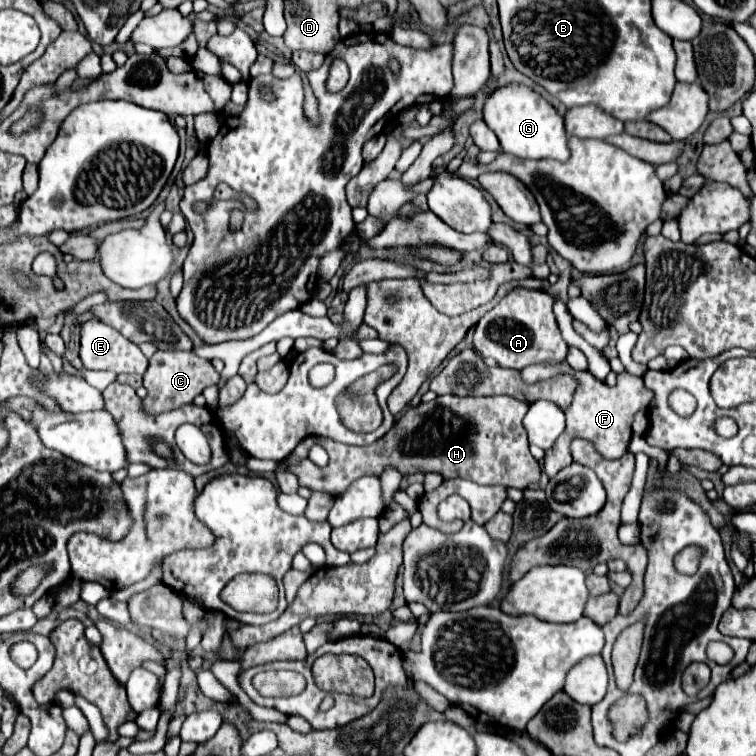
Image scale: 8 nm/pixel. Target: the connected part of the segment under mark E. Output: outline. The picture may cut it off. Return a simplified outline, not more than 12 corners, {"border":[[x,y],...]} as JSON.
{"border":[[98,320],[80,326],[88,370],[144,374],[148,358]]}

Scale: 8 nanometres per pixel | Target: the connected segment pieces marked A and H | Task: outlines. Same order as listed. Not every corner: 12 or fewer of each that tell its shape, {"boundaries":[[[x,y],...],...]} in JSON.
{"boundaries":[[[514,288],[474,350],[502,368],[566,360],[544,290]],[[436,396],[370,446],[318,436],[290,468],[342,496],[388,466],[528,488],[542,476],[512,396]]]}

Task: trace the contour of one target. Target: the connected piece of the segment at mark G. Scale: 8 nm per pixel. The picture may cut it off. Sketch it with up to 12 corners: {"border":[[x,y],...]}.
{"border":[[532,88],[486,98],[504,152],[568,160],[562,116]]}

